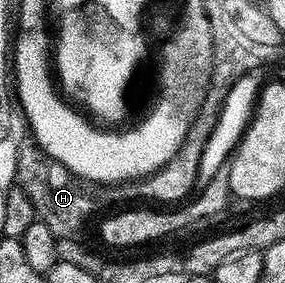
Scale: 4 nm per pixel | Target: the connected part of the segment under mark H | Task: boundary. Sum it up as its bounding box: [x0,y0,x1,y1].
[16,22,263,239]

